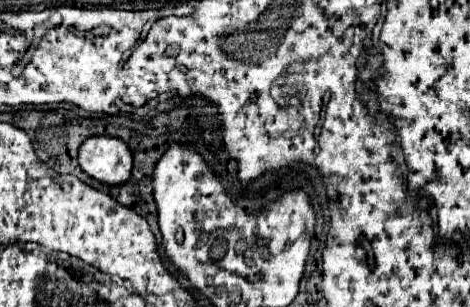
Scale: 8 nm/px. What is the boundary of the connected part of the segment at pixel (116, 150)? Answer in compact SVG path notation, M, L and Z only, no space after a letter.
M95 135L85 139L79 147L77 161L87 175L107 185L125 183L133 167L129 147L121 139L109 135Z

